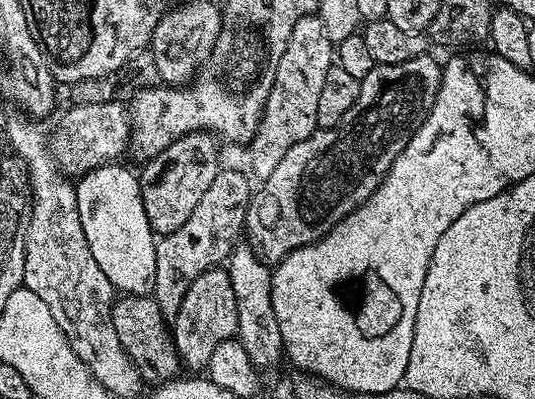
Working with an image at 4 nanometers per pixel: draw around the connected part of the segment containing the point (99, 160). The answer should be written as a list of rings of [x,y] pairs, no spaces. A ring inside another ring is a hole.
[[[121,102],[101,103],[100,105],[67,106],[62,120],[48,135],[50,154],[58,163],[58,168],[67,177],[81,177],[97,167],[105,167],[120,159],[128,151],[128,111]]]

